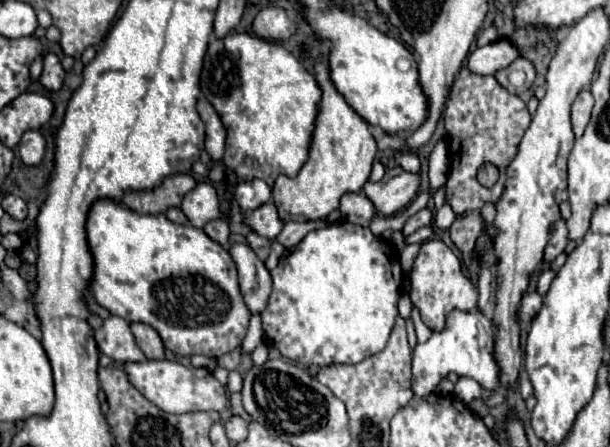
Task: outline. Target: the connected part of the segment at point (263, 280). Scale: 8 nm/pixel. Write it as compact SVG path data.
M231 244L229 254L239 270L239 286L251 312L263 312L271 294L271 274L247 244Z

